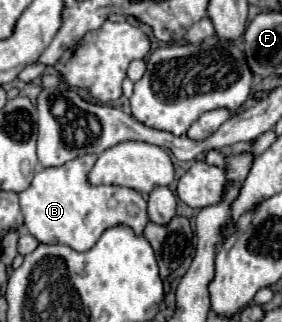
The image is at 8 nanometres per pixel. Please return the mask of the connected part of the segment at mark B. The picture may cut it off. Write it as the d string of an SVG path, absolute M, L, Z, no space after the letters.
M94 154L80 156L58 168L42 168L34 174L28 190L20 192L20 208L26 230L42 244L68 244L76 252L86 252L96 244L104 230L124 224L140 236L150 222L146 214L146 200L140 192L122 186L92 186L82 180L82 168L92 168Z

